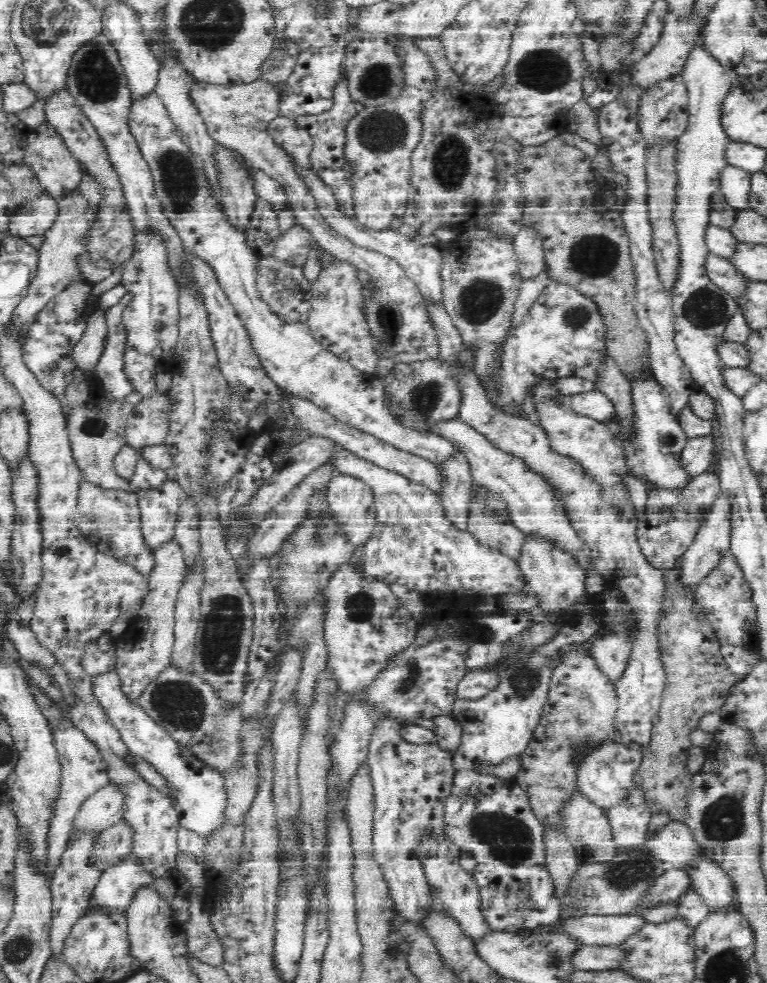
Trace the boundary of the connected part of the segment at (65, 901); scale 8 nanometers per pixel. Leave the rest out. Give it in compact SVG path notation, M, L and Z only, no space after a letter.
M80 833L75 839L69 839L68 848L61 856L60 864L55 868L54 878L50 882L52 895L52 922L49 944L54 958L61 959L71 930L82 917L88 914L88 898L102 872L88 867L88 852L94 842L94 833Z

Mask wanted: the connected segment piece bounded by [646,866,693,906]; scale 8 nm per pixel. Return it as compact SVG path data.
M671 866L668 872L655 882L654 891L651 892L651 902L646 906L668 902L668 900L677 901L683 894L692 890L692 883L693 878L689 872Z

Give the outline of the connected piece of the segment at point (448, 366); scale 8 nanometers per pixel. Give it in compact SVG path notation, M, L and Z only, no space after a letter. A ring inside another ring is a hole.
M464 342L460 352L452 360L428 359L398 363L383 377L385 404L392 416L398 419L402 428L422 434L439 435L439 426L459 418L463 401L463 388L457 379L460 375L476 368L477 342Z

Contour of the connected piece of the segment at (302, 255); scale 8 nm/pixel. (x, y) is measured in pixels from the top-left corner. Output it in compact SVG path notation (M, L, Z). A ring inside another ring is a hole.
M300 225L287 230L278 240L273 255L291 265L304 266L309 259L308 242L311 234Z

